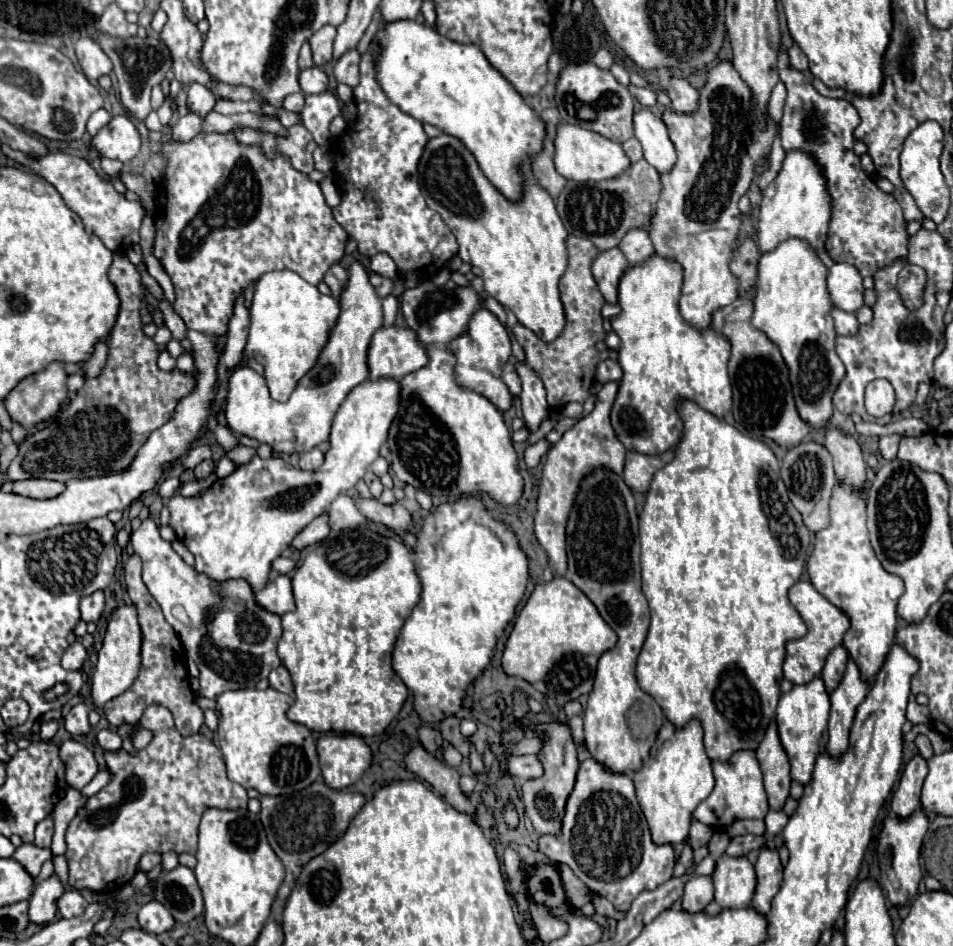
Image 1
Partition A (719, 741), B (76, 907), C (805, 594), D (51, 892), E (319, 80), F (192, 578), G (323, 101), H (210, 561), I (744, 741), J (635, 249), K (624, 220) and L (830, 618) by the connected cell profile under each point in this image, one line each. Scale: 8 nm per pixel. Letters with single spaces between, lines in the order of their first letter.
A I
B
C L
D
E
F
G
H
J
K

